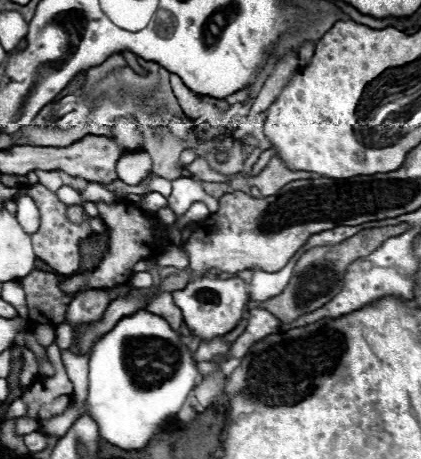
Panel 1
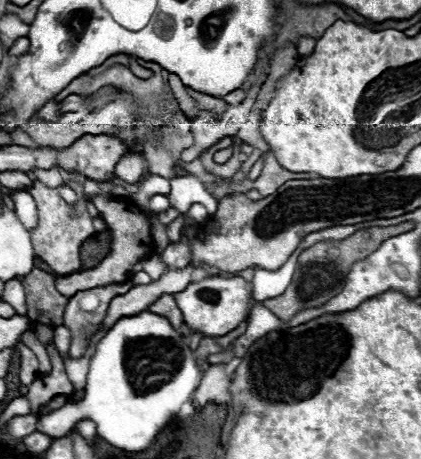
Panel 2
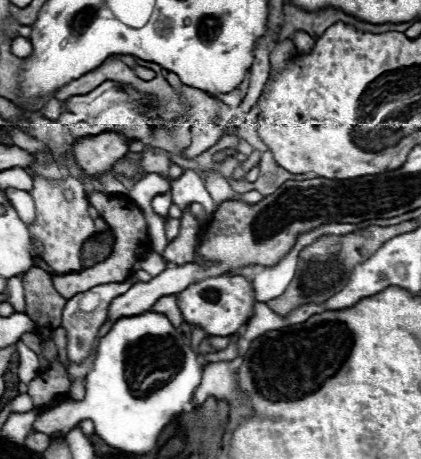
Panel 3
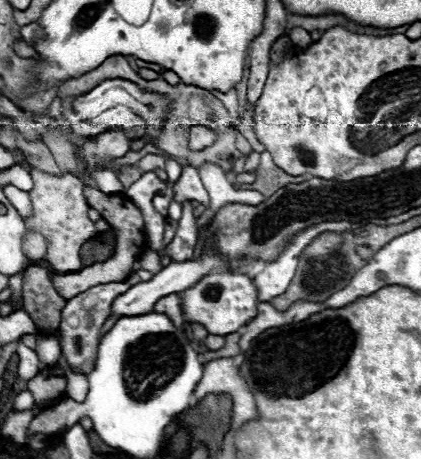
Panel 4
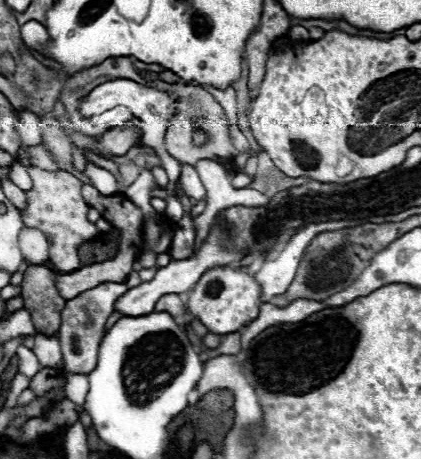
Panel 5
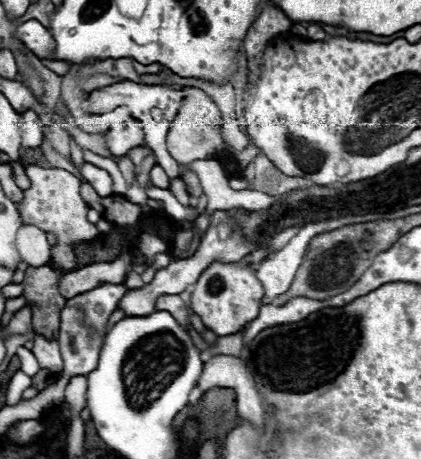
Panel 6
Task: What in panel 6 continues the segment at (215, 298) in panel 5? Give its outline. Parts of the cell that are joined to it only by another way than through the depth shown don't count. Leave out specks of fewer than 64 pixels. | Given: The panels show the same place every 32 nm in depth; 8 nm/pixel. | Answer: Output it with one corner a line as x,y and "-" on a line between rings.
212,262
194,284
194,292
190,296
190,306
194,314
198,314
206,328
210,328
216,336
230,336
236,334
258,316
262,306
264,286
256,278
256,272
246,264
240,262

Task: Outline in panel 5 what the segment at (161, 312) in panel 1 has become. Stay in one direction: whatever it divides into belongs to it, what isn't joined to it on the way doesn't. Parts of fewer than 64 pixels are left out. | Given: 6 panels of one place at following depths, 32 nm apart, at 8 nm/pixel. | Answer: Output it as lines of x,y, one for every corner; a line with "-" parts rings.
166,294
156,302
156,312
168,312
170,316
174,316
176,324
186,326
188,324
188,312
186,312
186,304
182,302
182,298
178,294

